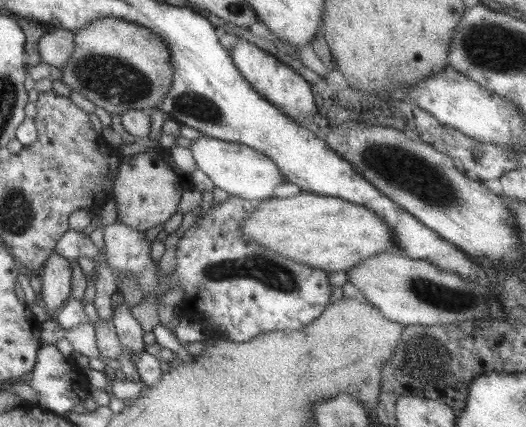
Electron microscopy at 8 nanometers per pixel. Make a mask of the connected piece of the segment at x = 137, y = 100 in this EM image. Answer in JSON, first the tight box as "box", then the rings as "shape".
{"box":[60,17,173,115],"shape":[[[101,17],[89,21],[85,27],[73,31],[75,47],[67,65],[60,68],[61,80],[73,91],[79,92],[87,100],[109,114],[120,115],[130,109],[153,109],[160,104],[163,95],[171,87],[173,66],[168,46],[152,30],[139,24],[115,17]]]}

